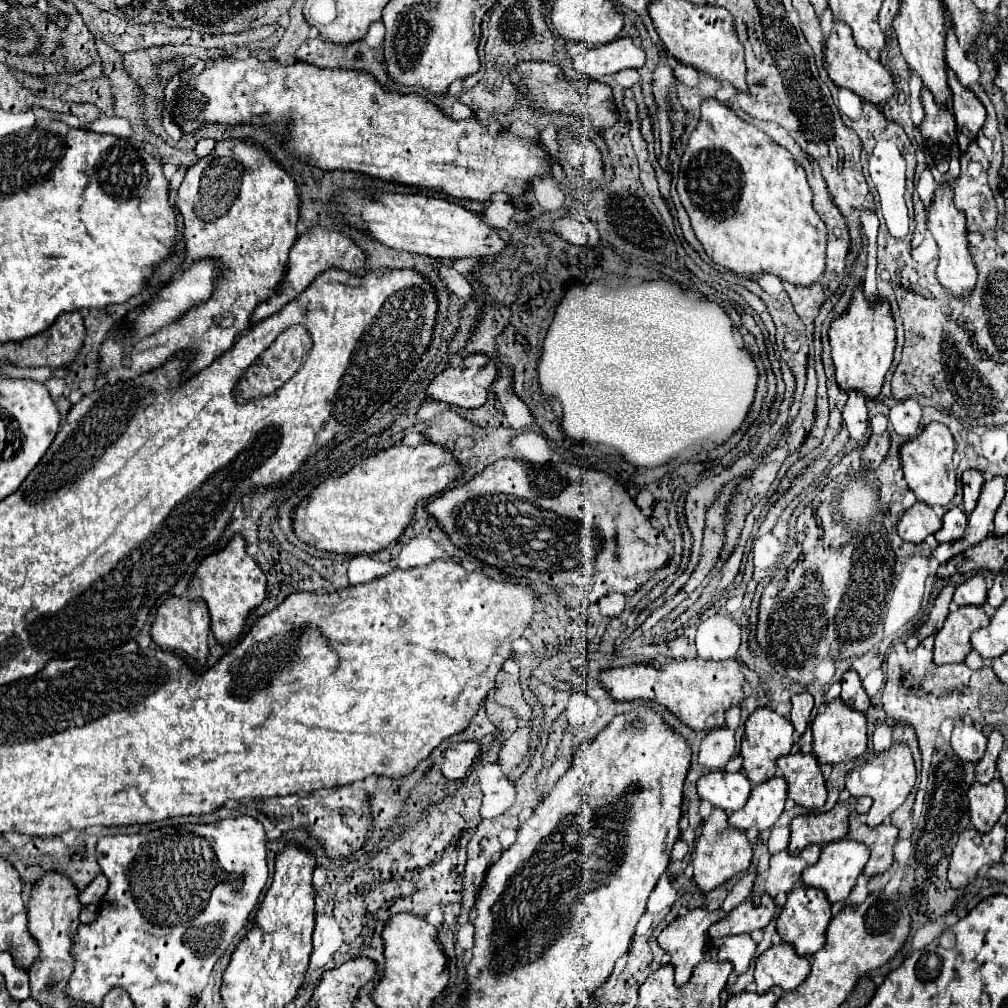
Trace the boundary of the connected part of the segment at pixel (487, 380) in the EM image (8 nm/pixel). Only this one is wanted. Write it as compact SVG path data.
M474 353L436 375L426 389L426 397L430 401L444 401L450 405L476 409L484 405L488 387L496 381L496 377L496 365L488 357Z

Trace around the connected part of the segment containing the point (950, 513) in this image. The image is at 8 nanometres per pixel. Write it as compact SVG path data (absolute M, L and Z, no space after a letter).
M952 507L946 511L944 519L942 519L942 529L934 533L936 541L938 543L944 543L944 541L956 541L964 535L964 529L966 529L966 515L960 507Z

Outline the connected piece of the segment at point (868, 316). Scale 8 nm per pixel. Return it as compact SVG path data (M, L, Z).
M856 287L846 311L830 323L828 337L840 389L858 389L866 397L874 399L882 389L884 377L894 357L896 325L888 301L880 299L876 303L868 303L862 287Z

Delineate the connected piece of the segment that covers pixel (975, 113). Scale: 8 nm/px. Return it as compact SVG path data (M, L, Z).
M948 69L948 87L952 91L952 111L956 117L956 133L958 133L958 145L960 149L968 149L968 143L976 139L978 131L982 129L986 121L984 105L976 99L976 95L960 85L954 71Z

